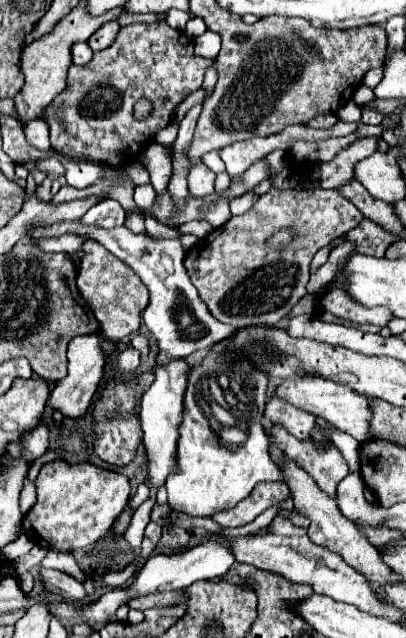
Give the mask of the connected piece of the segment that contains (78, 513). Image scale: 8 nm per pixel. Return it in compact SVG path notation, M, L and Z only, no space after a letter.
M87 462L46 463L40 469L34 485L38 501L24 515L24 533L44 549L68 553L94 545L98 539L102 539L112 529L118 513L126 509L130 497L130 483L126 475Z

